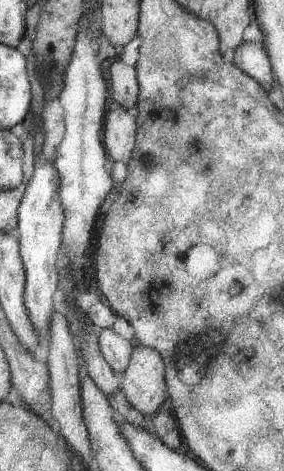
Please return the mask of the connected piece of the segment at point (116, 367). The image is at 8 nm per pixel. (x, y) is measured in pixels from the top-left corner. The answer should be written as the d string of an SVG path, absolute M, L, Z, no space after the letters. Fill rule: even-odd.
M113 329L98 331L98 342L104 360L113 372L121 377L130 363L130 354L132 354L130 342L126 338L118 336Z

